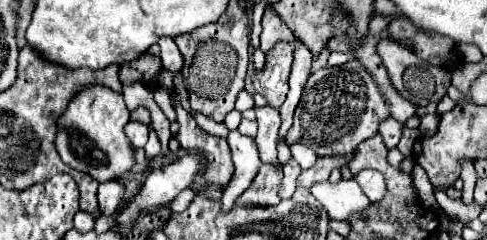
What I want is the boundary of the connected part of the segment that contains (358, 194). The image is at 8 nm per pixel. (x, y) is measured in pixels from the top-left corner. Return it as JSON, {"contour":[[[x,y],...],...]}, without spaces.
{"contour":[[[354,179],[330,183],[314,183],[310,193],[326,207],[332,219],[348,219],[352,213],[358,213],[370,205],[368,197]]]}

